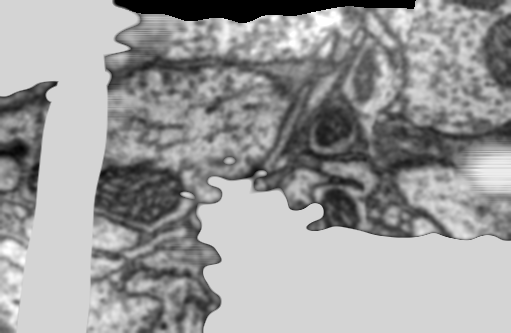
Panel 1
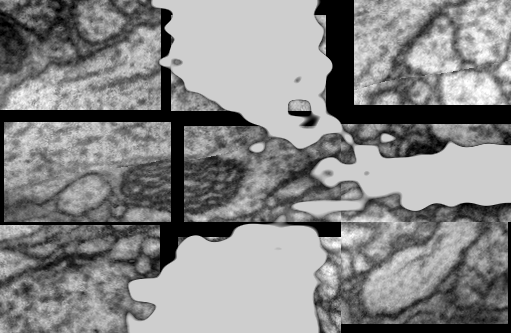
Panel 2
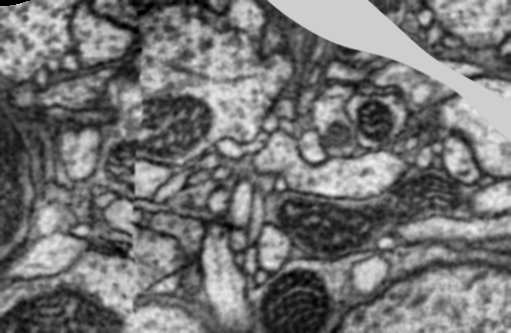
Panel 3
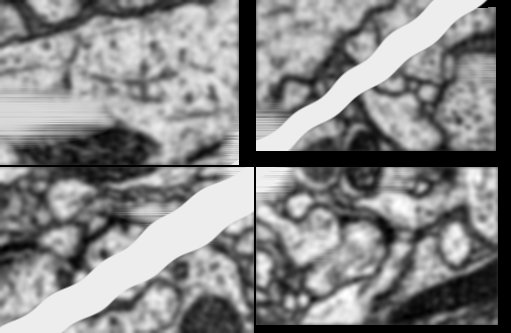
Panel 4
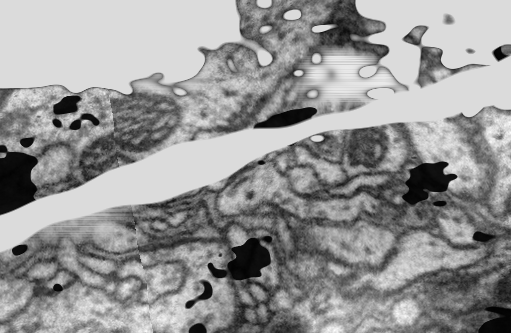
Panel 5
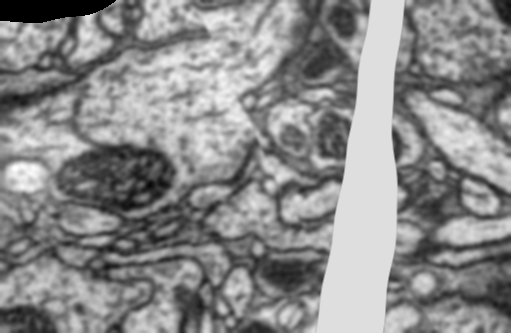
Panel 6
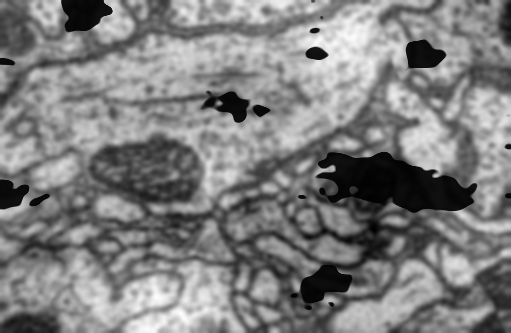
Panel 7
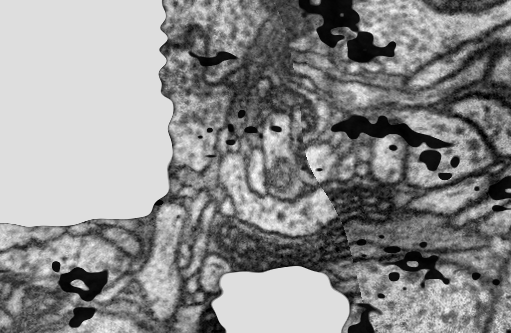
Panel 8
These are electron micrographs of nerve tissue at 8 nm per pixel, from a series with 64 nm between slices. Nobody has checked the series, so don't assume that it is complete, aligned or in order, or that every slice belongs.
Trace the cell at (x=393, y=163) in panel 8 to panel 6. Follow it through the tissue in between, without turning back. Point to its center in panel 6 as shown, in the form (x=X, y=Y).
(x=478, y=197)

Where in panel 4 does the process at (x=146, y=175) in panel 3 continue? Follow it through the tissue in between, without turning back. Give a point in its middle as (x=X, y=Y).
(x=65, y=197)

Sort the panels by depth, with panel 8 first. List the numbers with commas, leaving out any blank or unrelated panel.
8, 3, 1, 6, 5, 7, 2, 4

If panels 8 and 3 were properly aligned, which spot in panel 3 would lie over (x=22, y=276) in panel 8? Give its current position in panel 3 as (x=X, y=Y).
(x=94, y=294)

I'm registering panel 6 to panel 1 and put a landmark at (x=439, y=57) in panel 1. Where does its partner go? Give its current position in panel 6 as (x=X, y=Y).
(x=442, y=2)

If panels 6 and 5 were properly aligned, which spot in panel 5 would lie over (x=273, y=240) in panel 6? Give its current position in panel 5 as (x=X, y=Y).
(x=289, y=207)

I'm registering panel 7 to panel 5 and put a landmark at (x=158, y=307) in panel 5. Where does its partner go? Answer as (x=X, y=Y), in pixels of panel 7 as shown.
(x=150, y=314)

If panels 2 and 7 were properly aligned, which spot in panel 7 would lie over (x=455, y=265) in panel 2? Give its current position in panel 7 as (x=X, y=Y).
(x=406, y=323)

